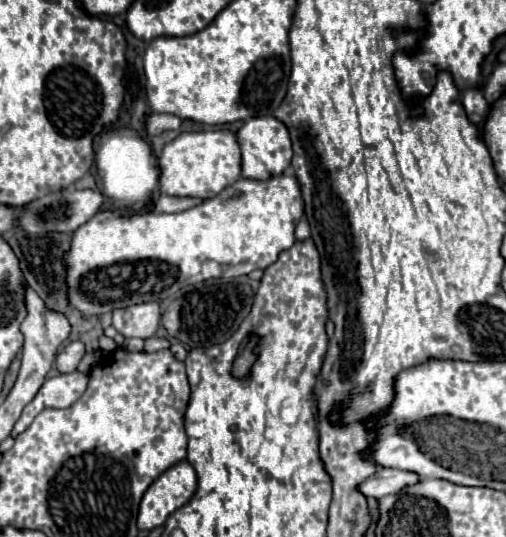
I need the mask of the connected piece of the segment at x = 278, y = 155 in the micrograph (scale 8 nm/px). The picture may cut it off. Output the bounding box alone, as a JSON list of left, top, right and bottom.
[237,116,293,180]

